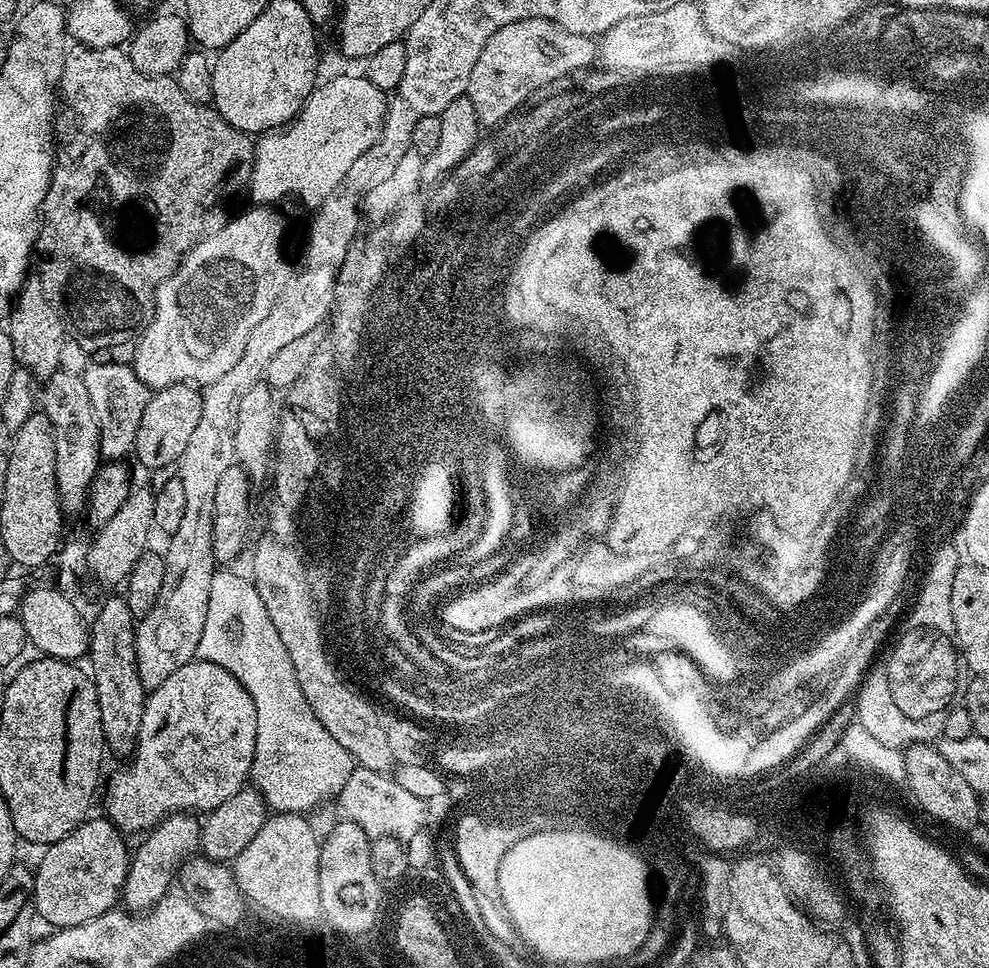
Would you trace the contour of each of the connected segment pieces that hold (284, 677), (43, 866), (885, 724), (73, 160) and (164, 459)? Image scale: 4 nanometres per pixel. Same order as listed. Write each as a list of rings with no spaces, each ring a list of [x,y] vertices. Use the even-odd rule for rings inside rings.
[[[211,588],[206,623],[196,655],[233,673],[254,702],[258,730],[249,776],[253,787],[262,793],[269,807],[277,813],[307,813],[306,804],[321,805],[322,788],[332,788],[330,778],[332,774],[338,774],[334,772],[334,764],[324,760],[324,742],[302,742],[302,734],[298,734],[298,722],[304,716],[298,712],[298,693],[301,688],[291,662],[284,662],[284,666],[270,666],[262,652],[250,650],[250,624],[234,626],[232,632],[224,634],[224,622],[230,620],[236,622],[234,608],[228,608],[228,588]]]
[[[89,818],[84,821],[84,823],[74,829],[70,834],[66,834],[66,838],[62,838],[58,842],[47,845],[43,849],[44,852],[40,856],[40,865],[35,865],[34,875],[36,881],[34,882],[34,902],[36,903],[36,915],[42,921],[45,920],[46,923],[52,924],[53,929],[57,928],[69,928],[70,926],[82,926],[82,922],[90,922],[94,918],[98,918],[102,914],[113,911],[121,903],[124,894],[124,883],[126,882],[126,874],[128,873],[128,861],[130,859],[130,844],[126,841],[125,833],[121,832],[111,820],[107,818],[101,818],[101,820],[95,820],[95,818]]]
[[[921,583],[914,598],[916,605],[904,620],[905,632],[881,656],[879,654],[875,657],[854,696],[856,720],[859,724],[866,728],[871,737],[882,742],[883,746],[901,750],[909,744],[926,744],[943,737],[946,714],[955,701],[952,699],[956,696],[960,668],[962,672],[958,649],[953,637],[949,635],[954,630],[954,618],[950,614],[949,588],[927,588]]]
[[[72,46],[64,53],[64,69],[62,70],[62,78],[58,89],[58,115],[56,117],[56,131],[60,135],[61,151],[60,151],[60,169],[56,176],[55,188],[52,188],[51,199],[48,199],[48,205],[52,205],[51,219],[49,220],[47,231],[44,232],[45,252],[48,252],[48,268],[44,268],[44,284],[48,284],[48,288],[52,288],[52,292],[56,292],[56,300],[60,300],[60,308],[64,308],[64,312],[68,312],[68,320],[72,320],[72,328],[76,328],[76,332],[80,332],[80,344],[84,344],[84,348],[88,348],[85,357],[91,358],[96,362],[132,362],[136,358],[136,347],[144,332],[148,328],[148,324],[152,320],[152,314],[156,310],[155,294],[156,288],[166,278],[170,278],[170,274],[174,274],[174,270],[183,260],[184,255],[188,253],[193,246],[202,238],[206,238],[210,234],[218,231],[224,223],[230,219],[230,212],[224,209],[224,199],[232,196],[235,192],[244,192],[247,189],[249,180],[252,179],[252,163],[256,157],[256,146],[253,137],[247,132],[238,130],[234,126],[230,126],[230,122],[226,122],[226,118],[222,118],[222,114],[217,112],[215,107],[199,104],[190,98],[186,98],[186,94],[182,94],[182,90],[178,86],[178,82],[172,76],[148,76],[144,72],[138,71],[134,66],[134,62],[128,57],[127,51],[123,47],[114,48],[85,48],[83,46]]]
[[[175,384],[157,388],[151,393],[142,420],[138,425],[134,456],[144,468],[168,468],[179,461],[182,450],[190,442],[194,429],[202,418],[202,392],[191,384]]]

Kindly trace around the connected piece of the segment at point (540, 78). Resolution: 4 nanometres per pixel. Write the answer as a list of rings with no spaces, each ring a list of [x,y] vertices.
[[[526,18],[522,22],[510,22],[510,26],[502,26],[502,30],[490,34],[486,46],[482,46],[482,54],[478,54],[478,62],[474,62],[474,70],[470,70],[470,82],[468,83],[466,95],[470,98],[470,102],[474,102],[474,114],[478,114],[478,118],[482,118],[485,121],[499,120],[500,117],[504,116],[505,112],[508,112],[510,108],[519,104],[520,100],[524,99],[524,96],[527,96],[528,92],[532,91],[532,88],[539,87],[540,84],[545,82],[554,82],[553,76],[558,76],[564,72],[565,69],[572,68],[573,65],[587,64],[588,60],[592,59],[591,44],[588,44],[586,40],[582,40],[578,36],[568,36],[569,33],[570,30],[566,30],[562,26],[558,26],[549,20]]]

